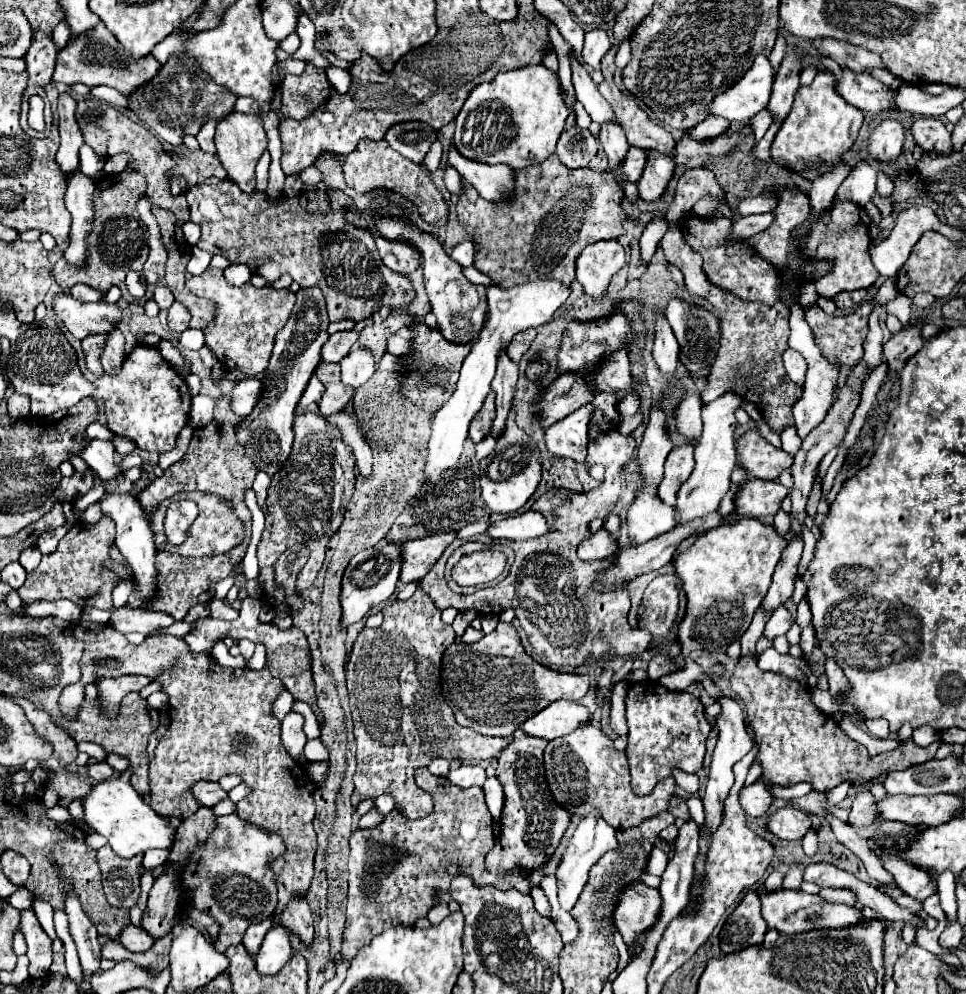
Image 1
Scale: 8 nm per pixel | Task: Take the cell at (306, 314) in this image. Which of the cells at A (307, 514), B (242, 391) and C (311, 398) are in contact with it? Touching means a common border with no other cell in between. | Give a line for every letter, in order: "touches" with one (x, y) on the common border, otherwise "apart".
A: touches (291, 446)
B: touches (261, 395)
C: touches (305, 387)

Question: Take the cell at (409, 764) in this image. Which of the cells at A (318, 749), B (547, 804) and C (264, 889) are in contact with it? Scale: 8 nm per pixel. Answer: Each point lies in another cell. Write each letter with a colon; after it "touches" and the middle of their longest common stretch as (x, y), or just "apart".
A: apart
B: touches (504, 748)
C: apart

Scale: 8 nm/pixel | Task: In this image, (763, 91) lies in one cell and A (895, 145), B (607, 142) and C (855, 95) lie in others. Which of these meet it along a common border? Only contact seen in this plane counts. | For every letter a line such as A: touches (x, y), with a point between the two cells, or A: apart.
A: apart
B: apart
C: apart

